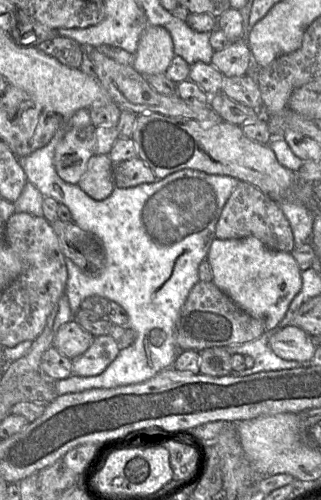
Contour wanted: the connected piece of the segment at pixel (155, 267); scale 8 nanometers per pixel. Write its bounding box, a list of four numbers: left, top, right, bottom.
[18,109,240,395]

